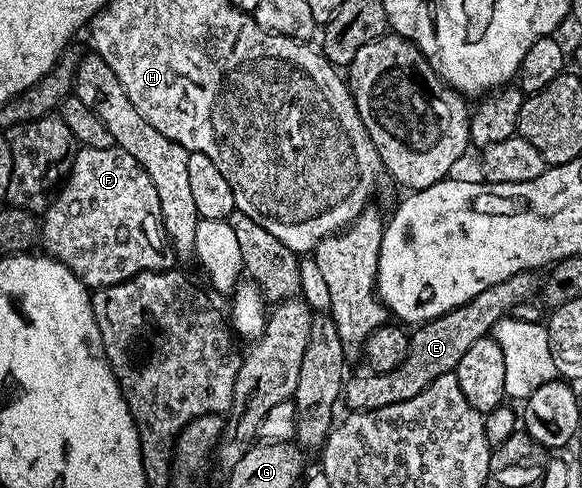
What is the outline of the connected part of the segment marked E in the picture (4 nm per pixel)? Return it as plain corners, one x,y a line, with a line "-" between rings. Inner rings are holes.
523,271
511,273
502,281
491,283
482,289
480,295
471,297
464,304
447,313
439,313
436,319
426,321
410,333
410,346
404,363
392,371
370,373
366,377
351,376
344,385
344,405
346,409
379,409
394,403
412,399
431,385
440,375
454,371
468,347
476,340
487,336
499,320
505,318
514,304
531,300
539,292
540,277
537,272

